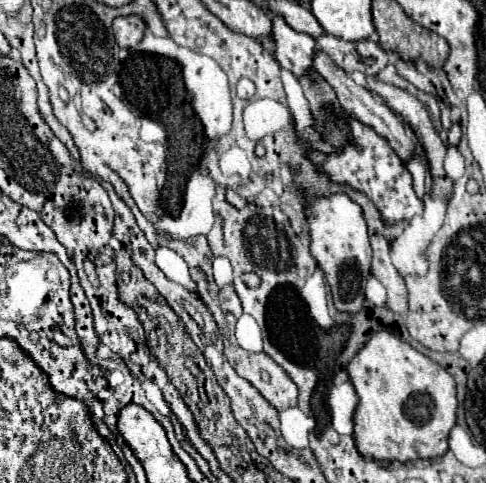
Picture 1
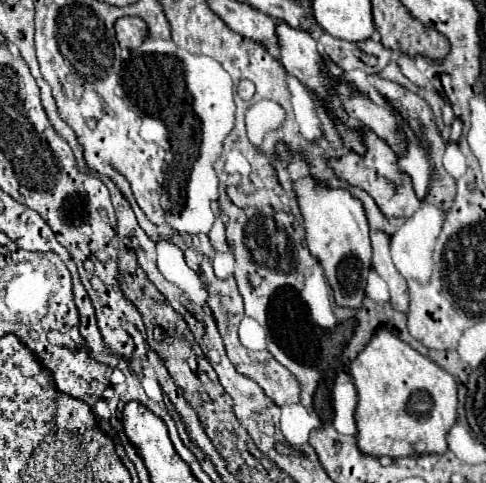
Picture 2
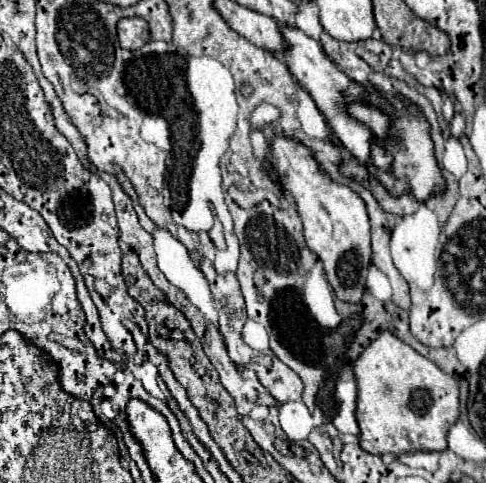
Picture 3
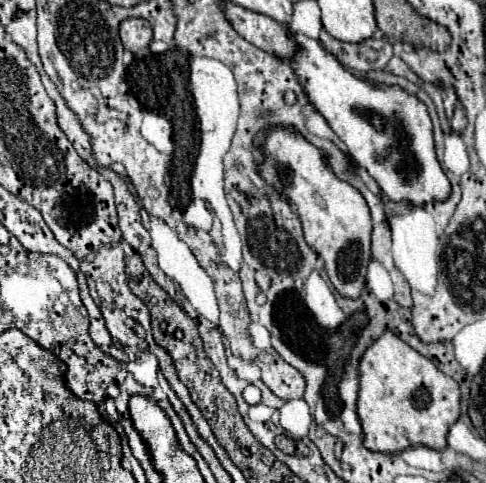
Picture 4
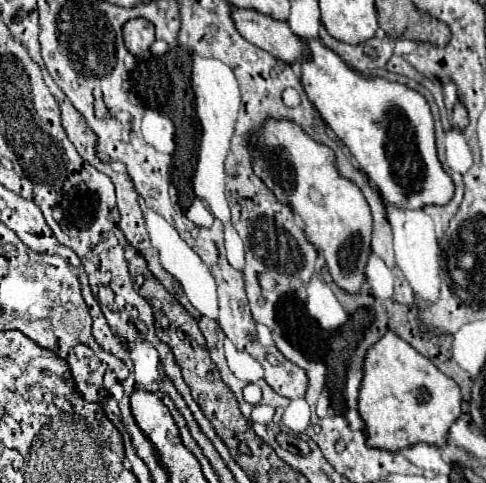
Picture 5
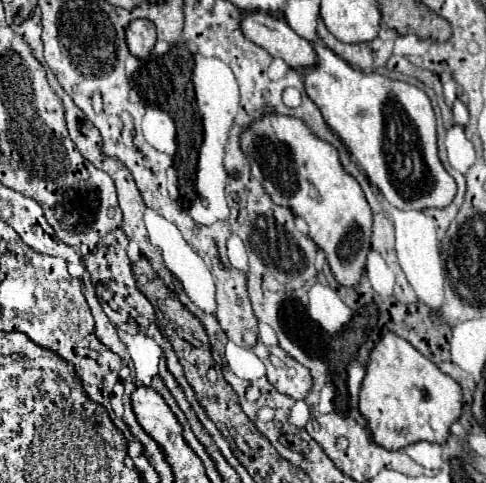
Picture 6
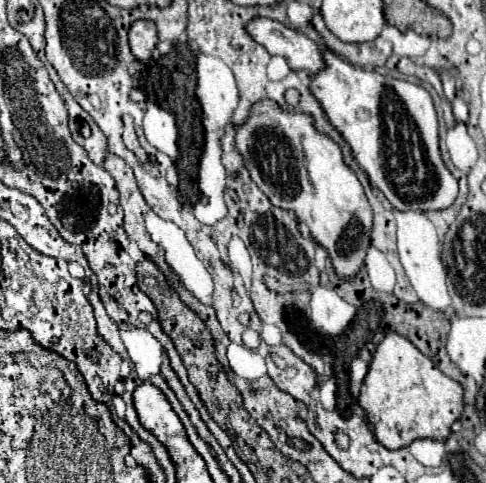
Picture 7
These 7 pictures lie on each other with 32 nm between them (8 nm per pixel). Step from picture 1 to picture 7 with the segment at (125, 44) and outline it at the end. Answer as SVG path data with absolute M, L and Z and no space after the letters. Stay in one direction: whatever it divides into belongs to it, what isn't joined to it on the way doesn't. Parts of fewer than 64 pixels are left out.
M136 20L128 30L128 44L138 60L148 60L156 42L156 24L152 20Z

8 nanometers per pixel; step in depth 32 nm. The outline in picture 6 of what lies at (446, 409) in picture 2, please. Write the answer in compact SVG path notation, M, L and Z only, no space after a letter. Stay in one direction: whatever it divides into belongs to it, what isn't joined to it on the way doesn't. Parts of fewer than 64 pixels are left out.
M388 332L372 348L366 362L366 376L360 388L360 414L368 422L372 442L382 448L400 450L420 440L446 444L452 422L462 414L462 390L456 380L440 372L410 342Z

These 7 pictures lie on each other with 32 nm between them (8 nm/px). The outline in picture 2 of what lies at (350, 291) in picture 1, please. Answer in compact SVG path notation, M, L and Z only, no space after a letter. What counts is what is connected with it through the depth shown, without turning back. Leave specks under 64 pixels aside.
M284 146L278 148L278 154L286 160L284 166L290 172L292 188L300 202L300 212L304 216L310 254L324 268L326 280L334 292L336 306L354 308L354 310L360 308L362 300L364 300L366 276L370 272L370 260L372 260L368 222L366 222L362 204L356 198L352 198L350 192L346 192L346 190L332 190L332 188L316 186L314 180L308 176L306 162L290 158L290 154Z

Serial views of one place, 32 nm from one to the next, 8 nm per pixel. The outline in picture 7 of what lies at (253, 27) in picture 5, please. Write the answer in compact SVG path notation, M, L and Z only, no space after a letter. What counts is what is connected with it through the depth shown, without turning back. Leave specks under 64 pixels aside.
M262 16L252 18L246 28L252 40L264 46L272 56L282 56L292 70L306 70L312 74L322 70L324 62L320 56L320 42Z

